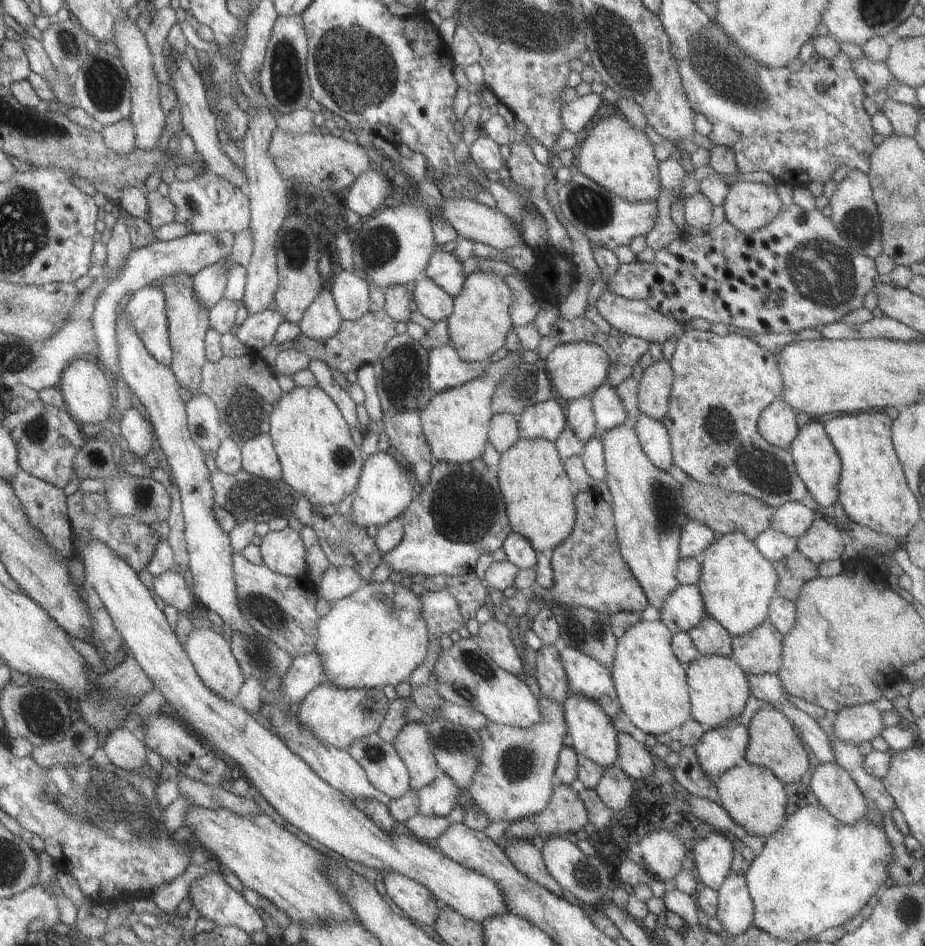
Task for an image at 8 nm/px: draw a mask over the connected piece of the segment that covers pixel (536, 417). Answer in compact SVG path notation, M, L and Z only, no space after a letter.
M554 396L528 406L518 416L521 439L539 437L553 442L565 427L564 404Z

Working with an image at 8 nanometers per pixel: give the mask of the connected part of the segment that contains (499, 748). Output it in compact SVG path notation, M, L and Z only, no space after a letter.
M540 697L538 709L540 712L539 720L526 729L487 722L483 728L477 731L482 746L479 764L473 773L471 782L465 788L460 789L460 795L456 802L456 805L464 812L477 807L489 817L490 822L501 820L501 818L512 822L515 819L535 814L547 804L553 789L557 755L567 740L567 727L565 726L562 703L549 697Z

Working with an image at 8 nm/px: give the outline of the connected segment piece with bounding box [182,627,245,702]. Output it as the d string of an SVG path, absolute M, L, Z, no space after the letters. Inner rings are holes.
M193 627L191 629L192 631L185 638L182 649L191 661L195 674L213 694L224 698L226 701L236 701L237 691L241 688L245 678L234 654L231 654L231 650L229 650L228 642L210 628Z

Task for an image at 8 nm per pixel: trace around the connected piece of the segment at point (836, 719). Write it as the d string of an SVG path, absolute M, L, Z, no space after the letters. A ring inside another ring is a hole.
M859 703L834 714L831 735L841 742L857 745L878 736L884 728L882 712L873 703Z

